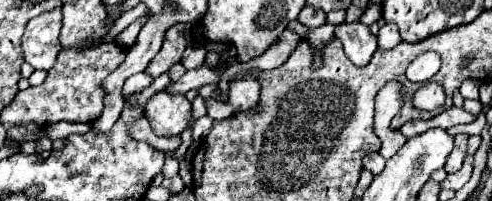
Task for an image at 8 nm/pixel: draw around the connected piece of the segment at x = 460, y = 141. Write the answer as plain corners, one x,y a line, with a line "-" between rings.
463,133
455,135
455,147
453,147
453,151
447,157
447,163
443,167
447,173
455,173
455,171
461,169
465,153
467,153
467,139
469,139
469,135
463,135

